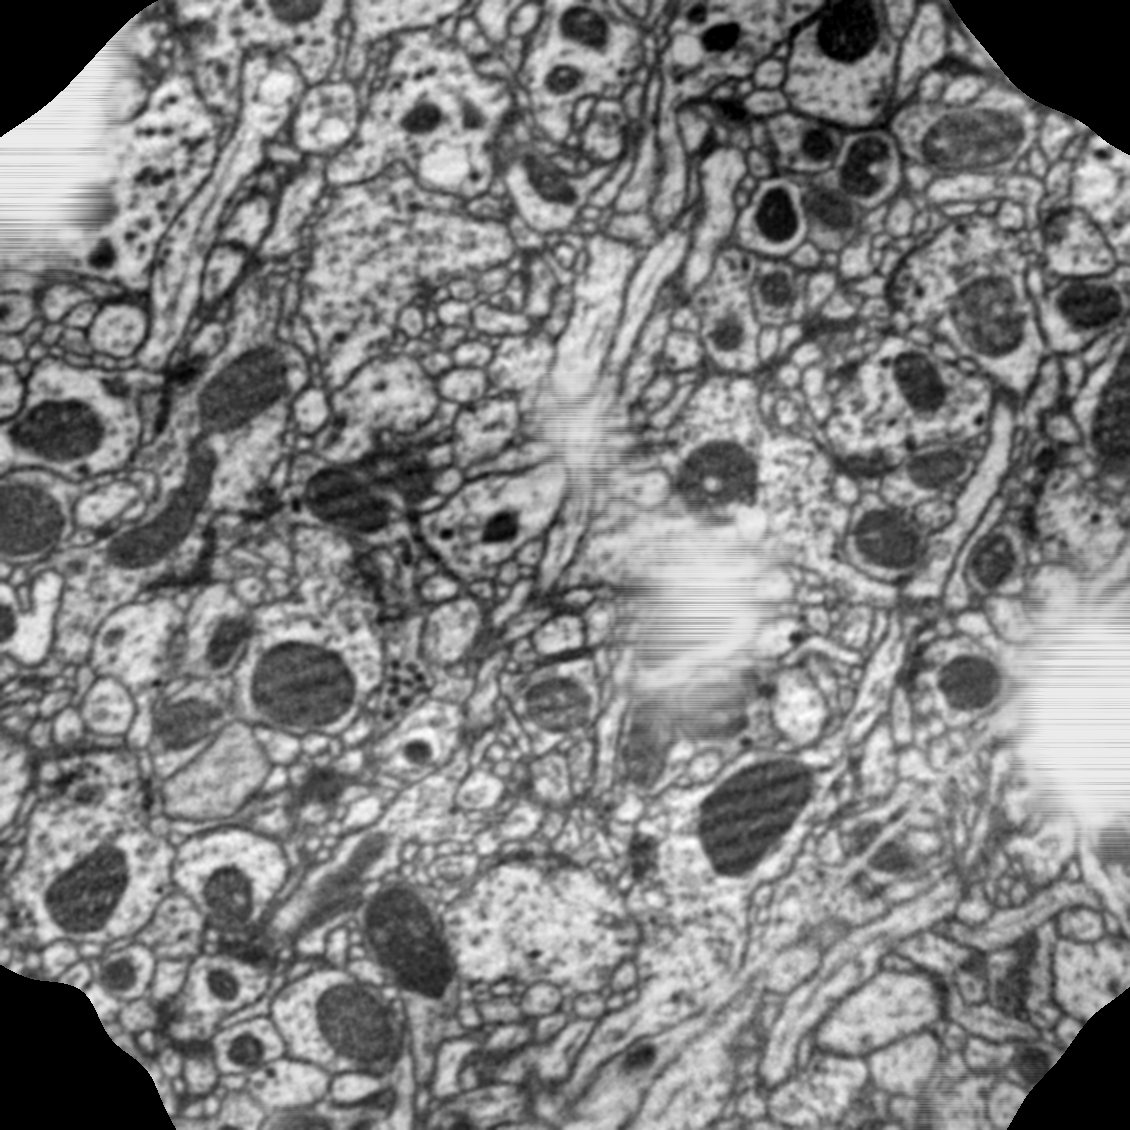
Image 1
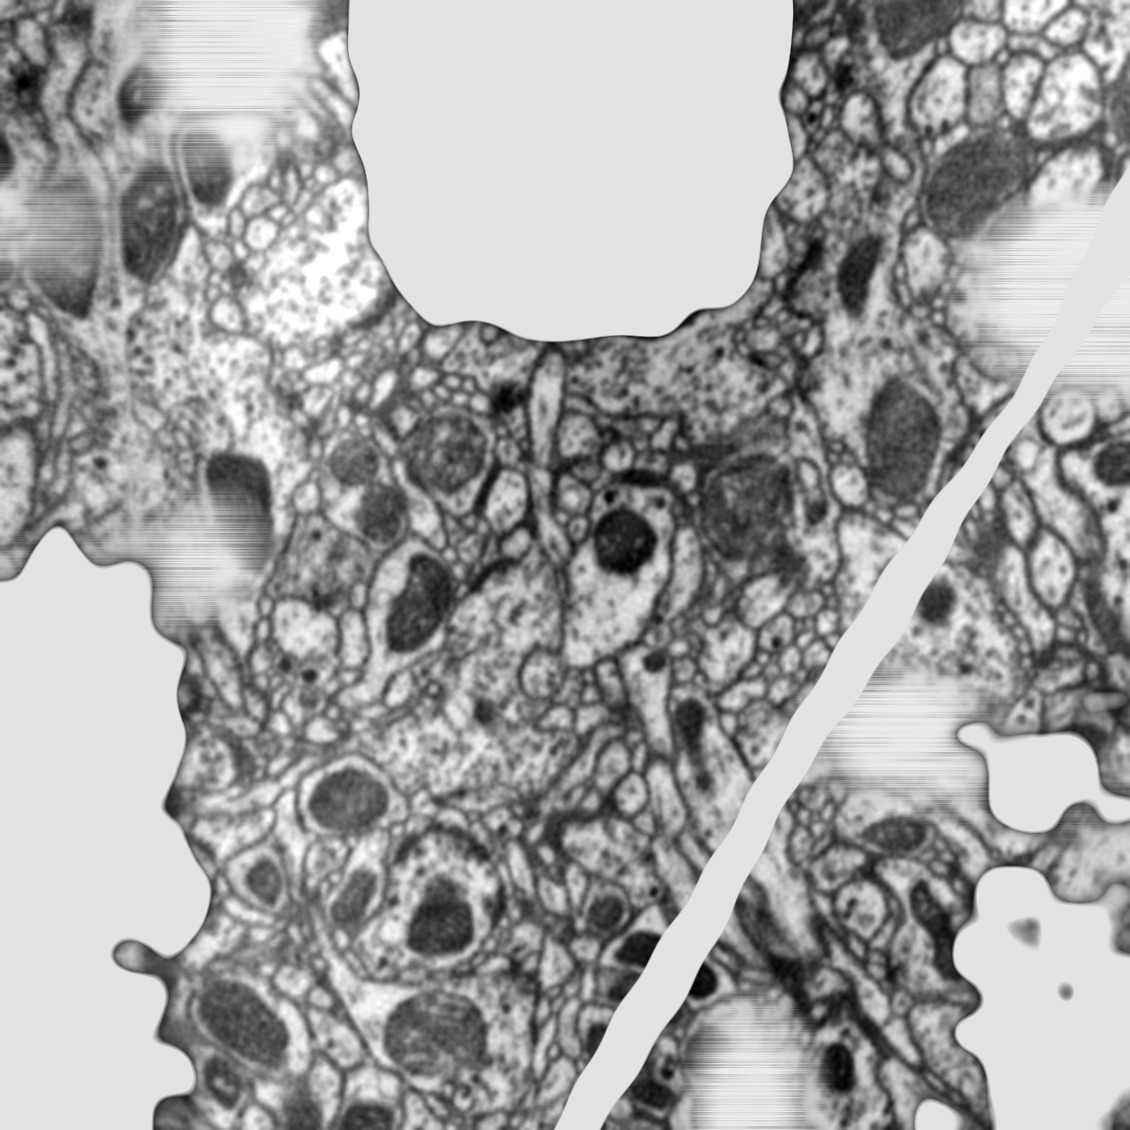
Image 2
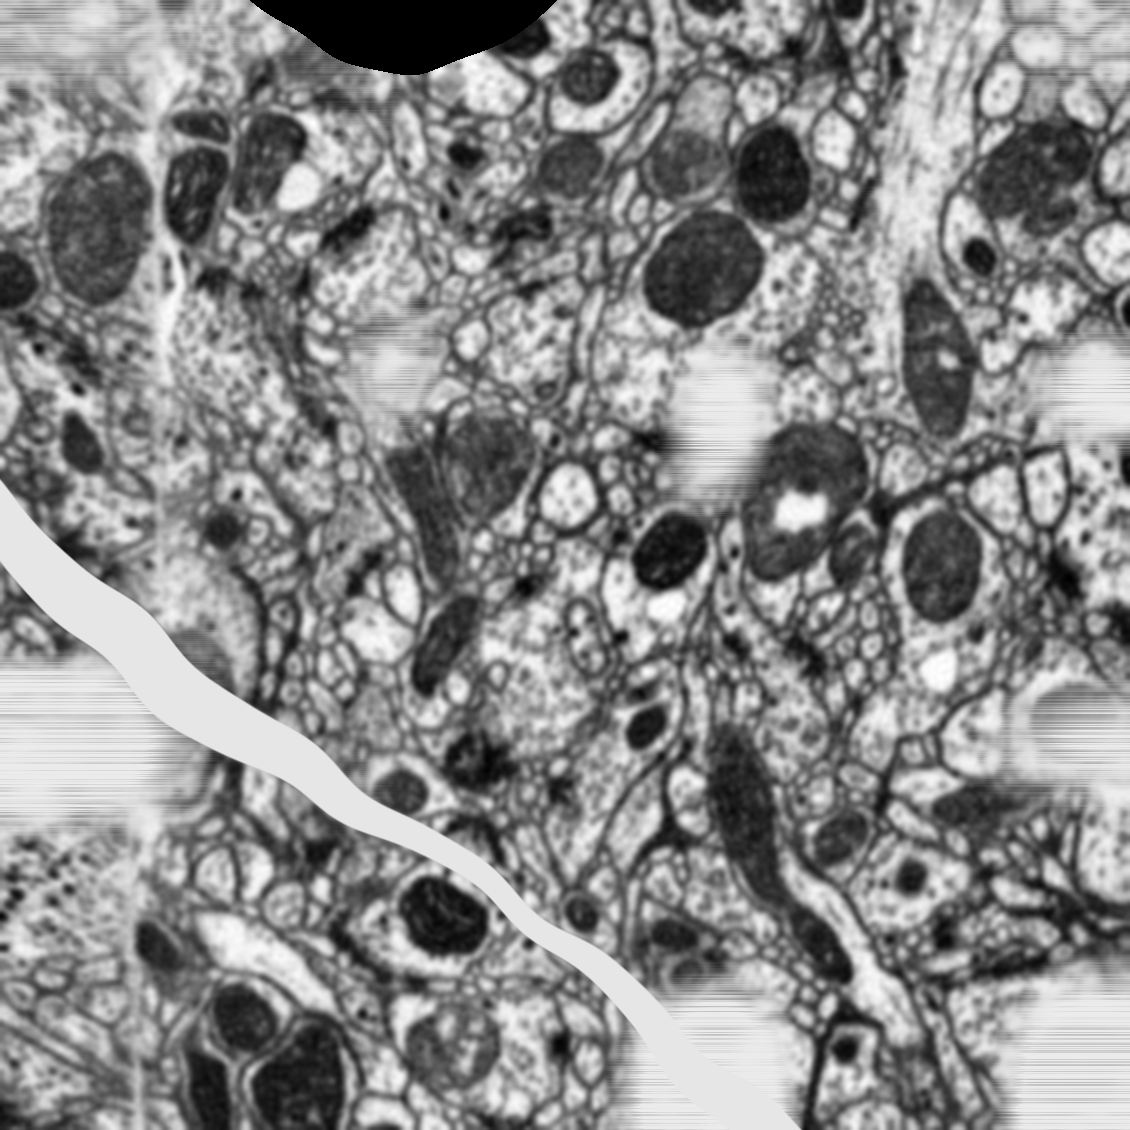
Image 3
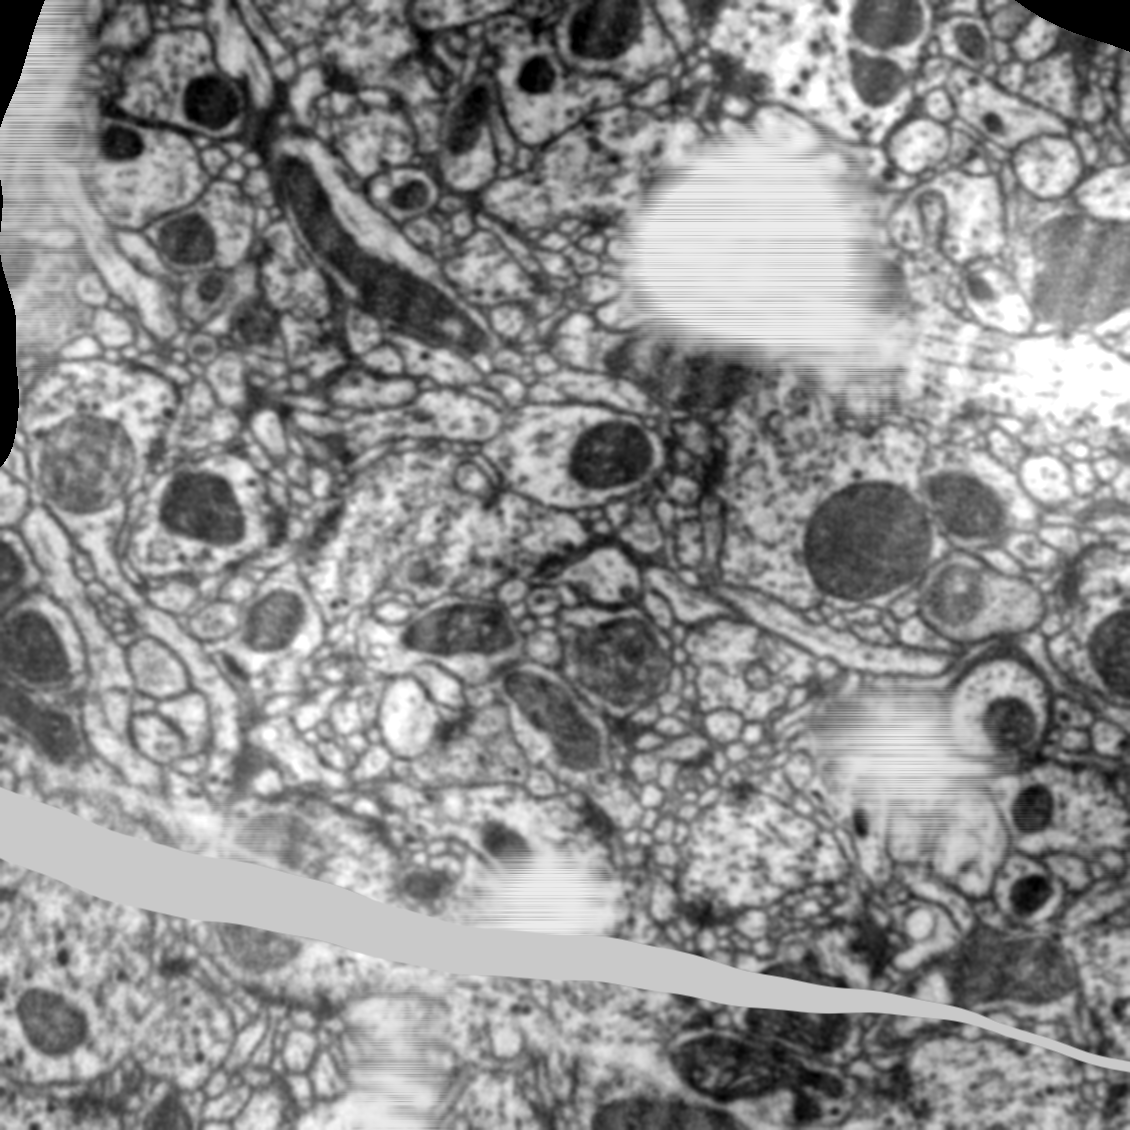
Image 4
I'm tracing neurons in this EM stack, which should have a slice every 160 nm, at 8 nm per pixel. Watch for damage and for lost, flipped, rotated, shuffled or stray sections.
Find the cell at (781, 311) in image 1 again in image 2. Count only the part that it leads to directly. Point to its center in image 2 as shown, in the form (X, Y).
(604, 906)

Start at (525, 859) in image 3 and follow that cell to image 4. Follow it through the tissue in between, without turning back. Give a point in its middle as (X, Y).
(265, 422)

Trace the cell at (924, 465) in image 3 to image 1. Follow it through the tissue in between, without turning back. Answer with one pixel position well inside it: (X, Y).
(312, 411)

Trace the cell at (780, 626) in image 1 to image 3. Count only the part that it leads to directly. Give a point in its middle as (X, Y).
(401, 592)

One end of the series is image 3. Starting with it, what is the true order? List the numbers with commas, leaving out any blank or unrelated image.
3, 4, 2, 1

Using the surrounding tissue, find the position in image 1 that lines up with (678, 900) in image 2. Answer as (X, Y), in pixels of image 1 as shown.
(714, 227)

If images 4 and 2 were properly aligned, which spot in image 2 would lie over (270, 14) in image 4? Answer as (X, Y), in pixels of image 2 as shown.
(939, 1051)

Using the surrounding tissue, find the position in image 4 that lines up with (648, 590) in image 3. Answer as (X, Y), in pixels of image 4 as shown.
(558, 453)

